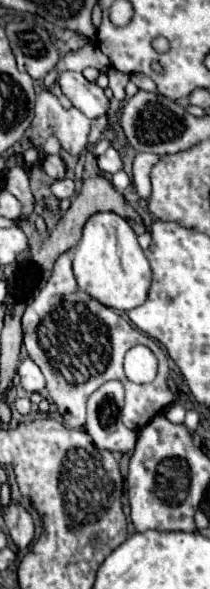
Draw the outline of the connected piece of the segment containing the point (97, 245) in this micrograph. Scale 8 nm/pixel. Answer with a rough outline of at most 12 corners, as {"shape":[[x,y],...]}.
{"shape":[[114,212],[86,222],[74,274],[122,312],[146,302],[148,258]]}

